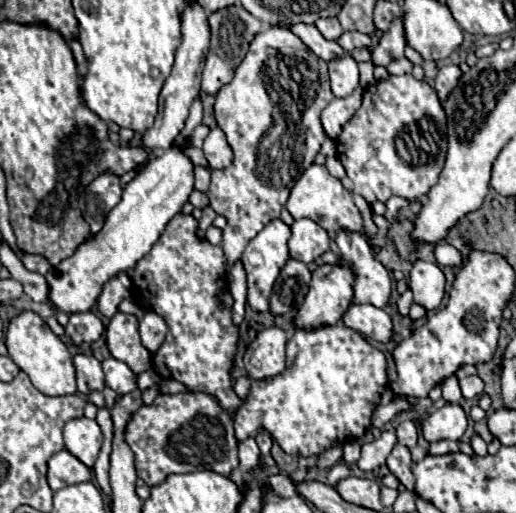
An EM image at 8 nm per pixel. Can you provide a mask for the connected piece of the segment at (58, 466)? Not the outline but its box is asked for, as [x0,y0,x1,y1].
[47,450,93,492]

